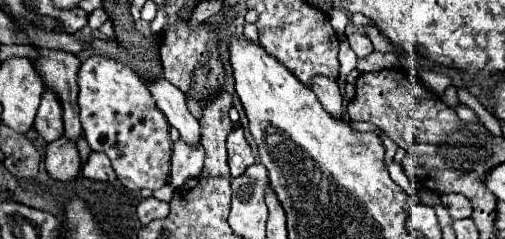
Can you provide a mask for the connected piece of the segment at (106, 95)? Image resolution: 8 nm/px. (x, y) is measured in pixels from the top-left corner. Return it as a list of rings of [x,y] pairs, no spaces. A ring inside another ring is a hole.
[[[105,56],[87,58],[77,76],[81,126],[91,150],[105,152],[119,182],[129,190],[157,190],[169,182],[171,148],[169,122],[153,102],[149,90],[135,72]]]

